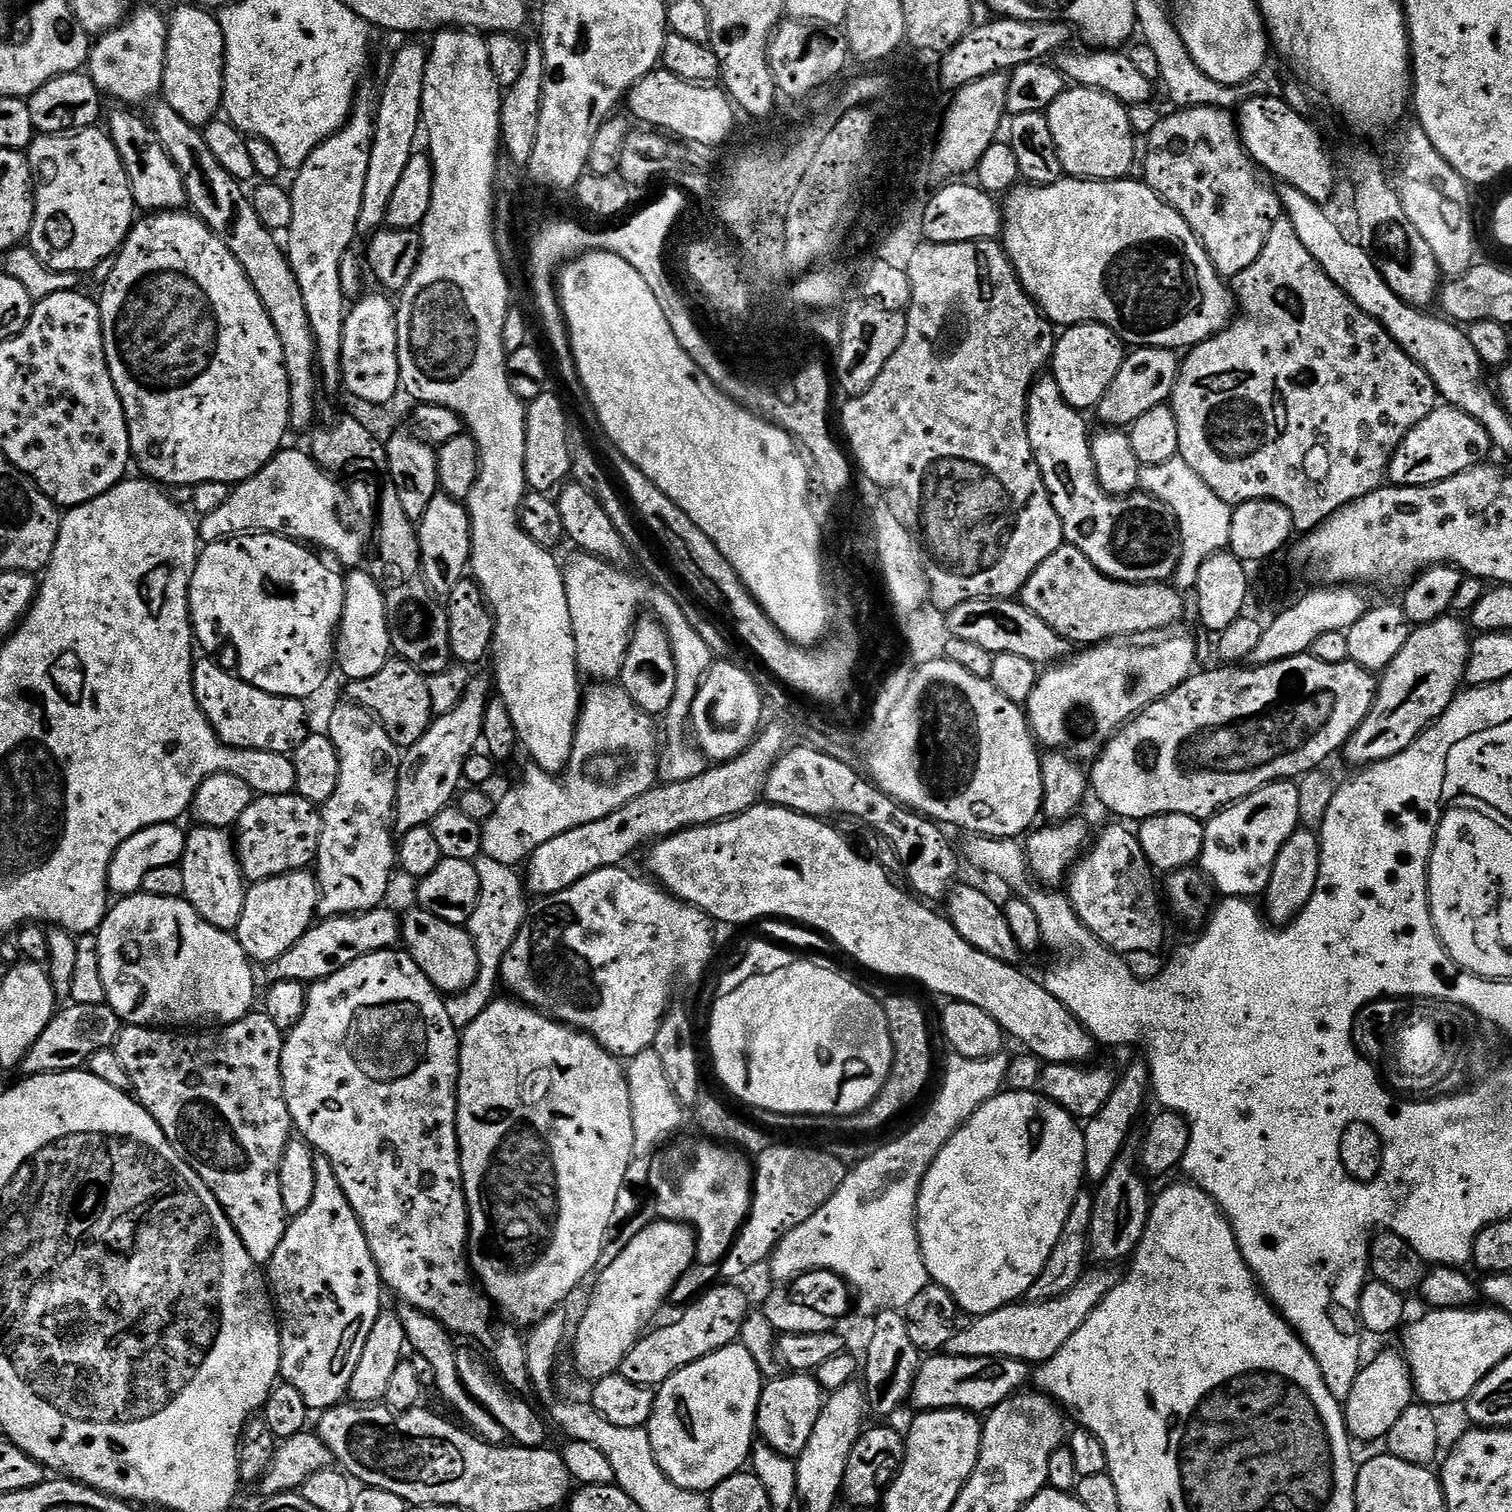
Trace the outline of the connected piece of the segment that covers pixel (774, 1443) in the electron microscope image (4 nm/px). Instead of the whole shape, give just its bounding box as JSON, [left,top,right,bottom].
[756,1374,825,1458]

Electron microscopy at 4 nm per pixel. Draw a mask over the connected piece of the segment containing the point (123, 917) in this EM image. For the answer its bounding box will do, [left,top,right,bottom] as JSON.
[97,894,258,1026]

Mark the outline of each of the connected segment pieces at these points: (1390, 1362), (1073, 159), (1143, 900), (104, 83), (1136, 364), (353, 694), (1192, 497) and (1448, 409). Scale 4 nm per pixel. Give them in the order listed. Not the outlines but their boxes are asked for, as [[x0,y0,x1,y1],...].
[[1343,1351,1414,1441],[1046,87,1138,180],[1066,823,1165,954],[87,7,168,106],[1096,348,1179,428],[347,658,434,750],[1140,458,1233,589],[1388,406,1492,488]]

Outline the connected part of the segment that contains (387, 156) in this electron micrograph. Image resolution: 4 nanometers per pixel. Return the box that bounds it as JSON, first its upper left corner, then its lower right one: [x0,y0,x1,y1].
[357,42,428,236]

